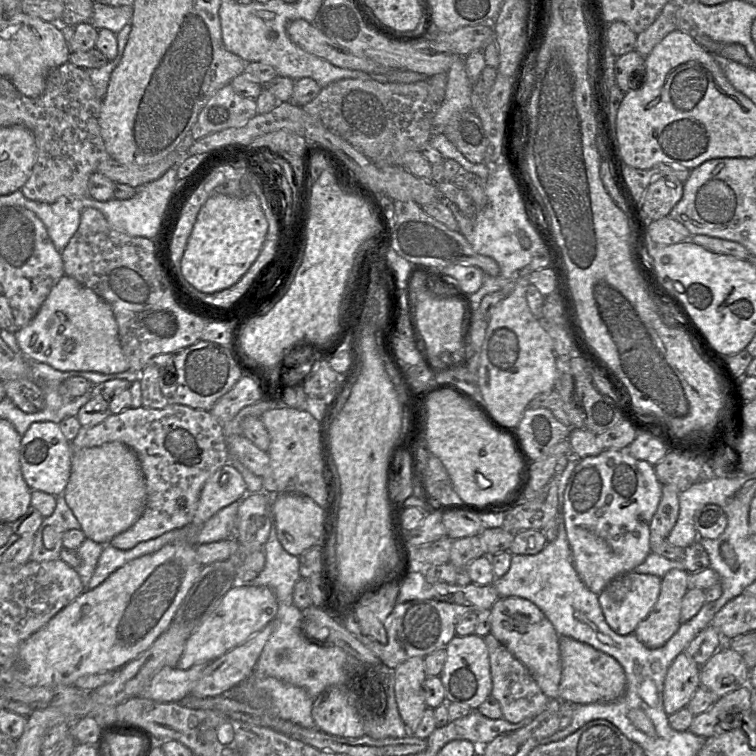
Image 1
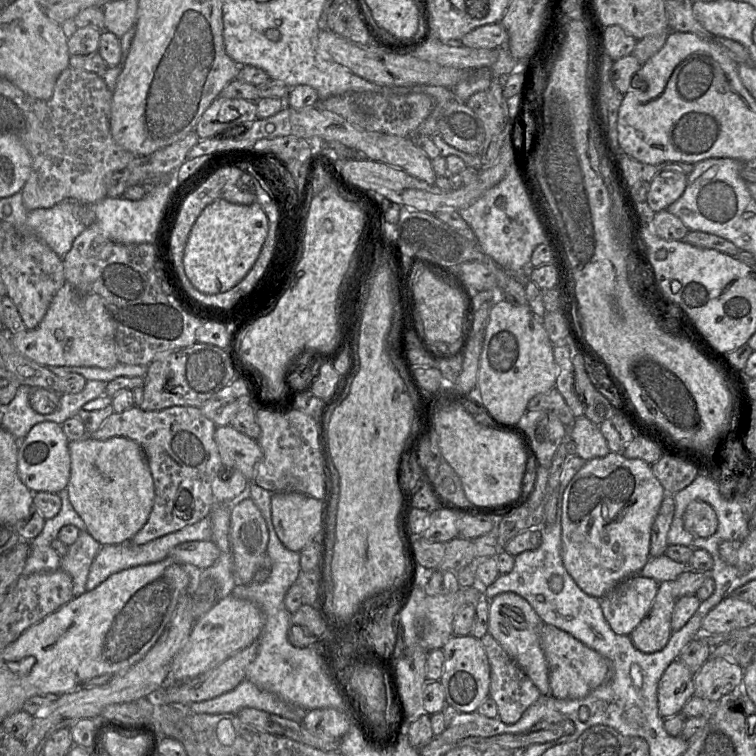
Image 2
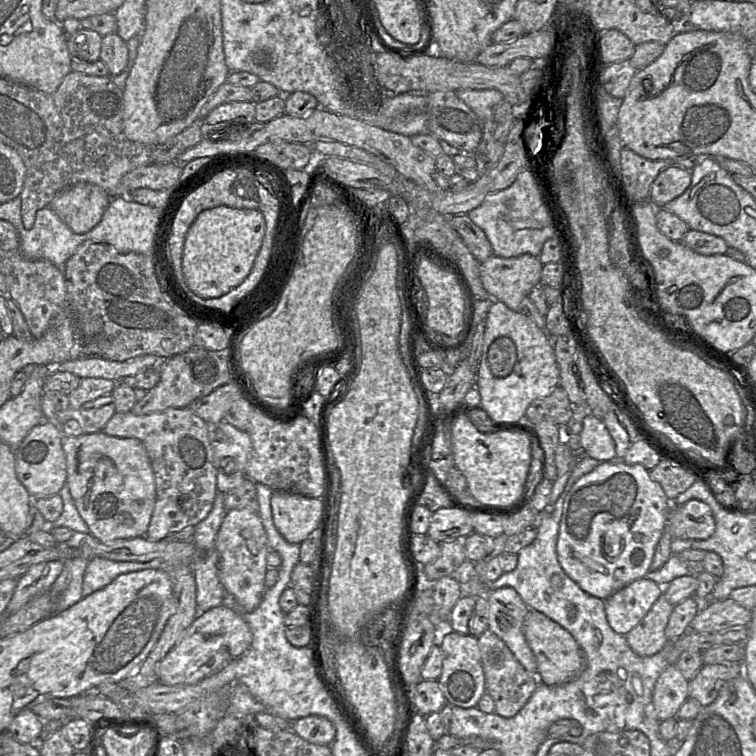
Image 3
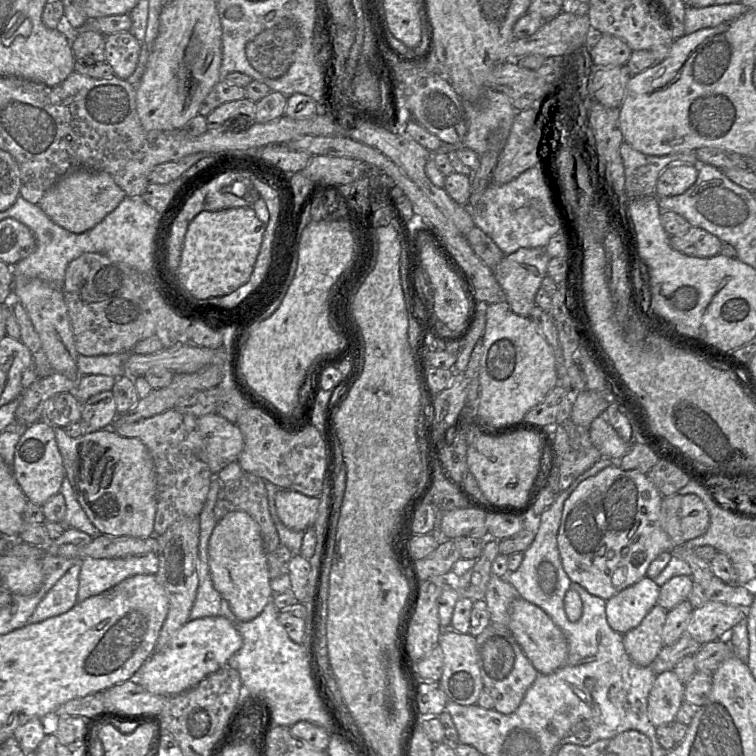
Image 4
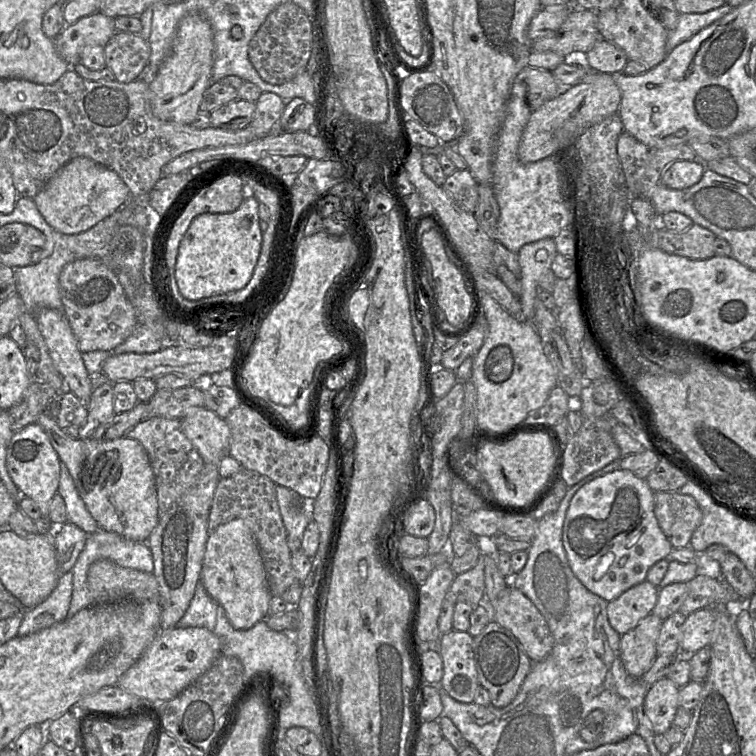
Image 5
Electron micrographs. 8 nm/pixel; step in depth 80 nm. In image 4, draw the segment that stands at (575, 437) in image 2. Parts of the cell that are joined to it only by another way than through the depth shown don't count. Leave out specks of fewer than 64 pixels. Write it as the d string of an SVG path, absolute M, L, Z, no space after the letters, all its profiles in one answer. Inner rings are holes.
M598 416L592 421L589 426L589 435L592 444L603 458L619 460L632 445L622 440L604 416Z

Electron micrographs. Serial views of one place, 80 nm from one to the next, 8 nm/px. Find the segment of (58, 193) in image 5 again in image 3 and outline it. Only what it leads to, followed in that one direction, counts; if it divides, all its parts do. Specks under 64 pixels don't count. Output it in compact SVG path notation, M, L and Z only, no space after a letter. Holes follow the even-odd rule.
M81 182L58 194L48 207L73 232L83 234L101 221L110 201L109 195L99 186Z

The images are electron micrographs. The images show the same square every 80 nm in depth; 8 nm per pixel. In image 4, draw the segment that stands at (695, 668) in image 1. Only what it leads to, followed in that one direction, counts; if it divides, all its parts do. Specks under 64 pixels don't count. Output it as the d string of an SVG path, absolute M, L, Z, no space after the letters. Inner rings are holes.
M673 670L657 675L648 696L648 716L654 726L671 725L684 702L685 684Z

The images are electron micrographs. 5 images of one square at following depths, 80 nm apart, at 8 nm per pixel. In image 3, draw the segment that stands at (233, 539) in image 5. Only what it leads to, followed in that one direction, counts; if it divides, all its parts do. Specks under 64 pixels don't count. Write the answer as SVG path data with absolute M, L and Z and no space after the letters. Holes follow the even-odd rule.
M248 508L228 511L216 536L216 548L219 554L219 579L225 591L232 594L247 612L253 612L267 589L268 538L259 514Z

